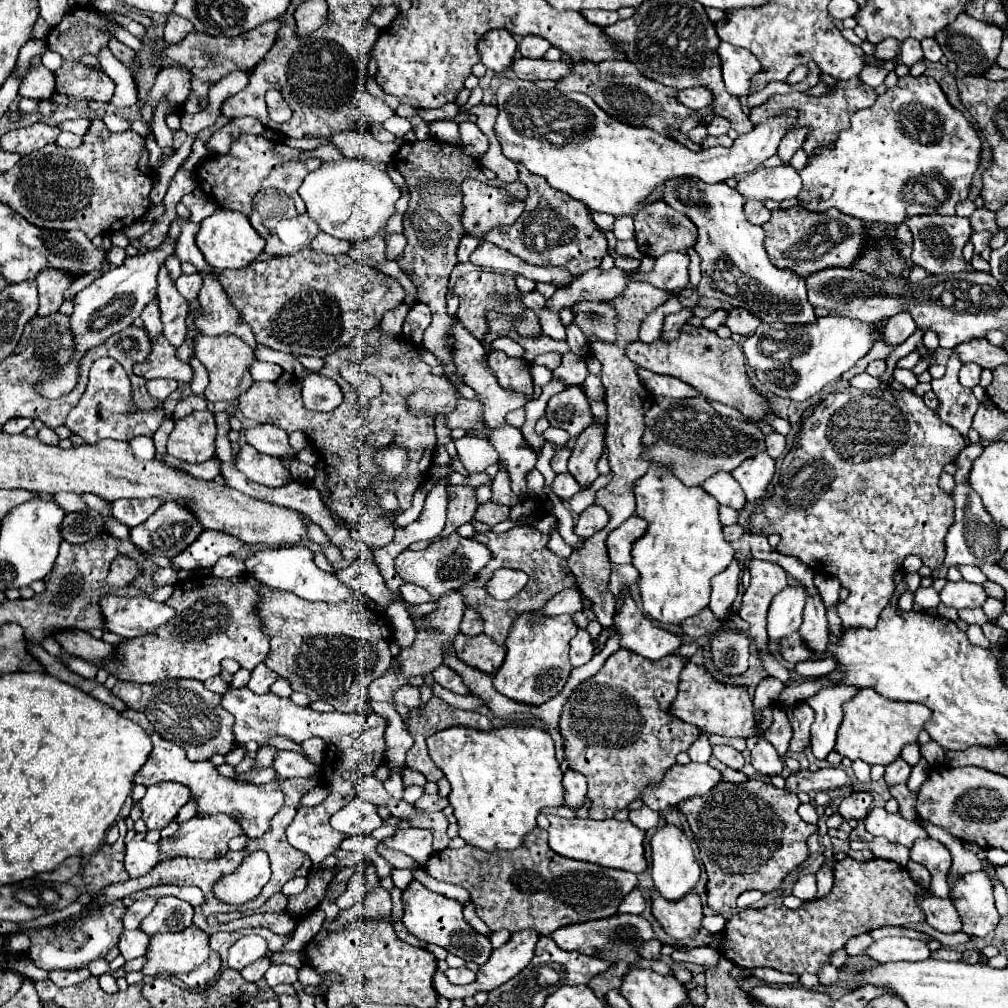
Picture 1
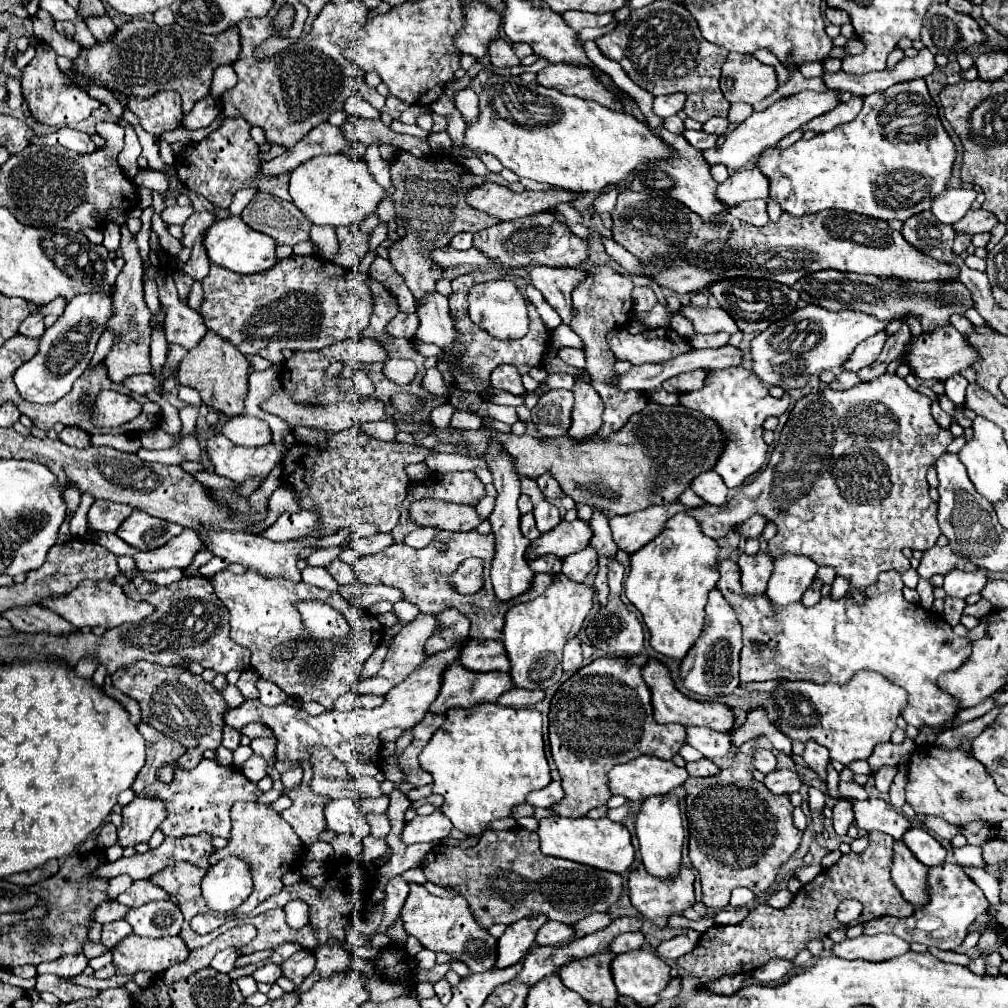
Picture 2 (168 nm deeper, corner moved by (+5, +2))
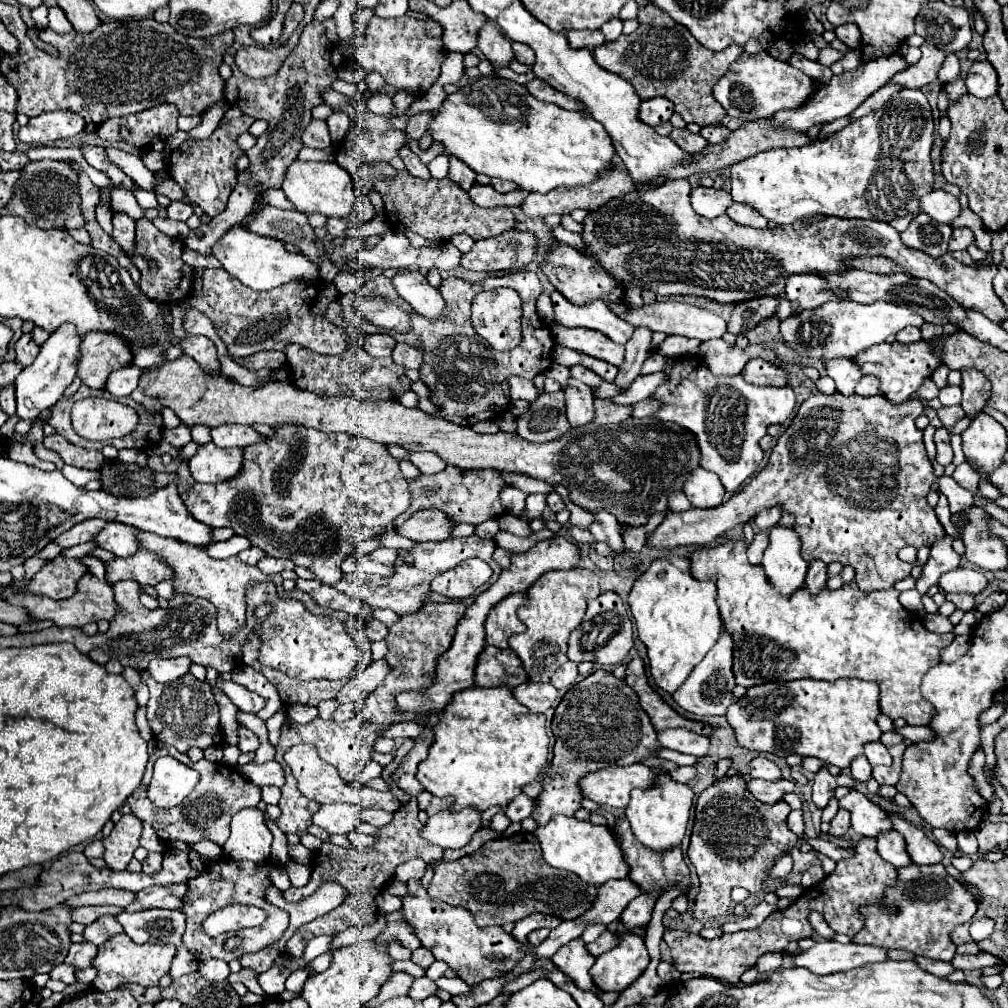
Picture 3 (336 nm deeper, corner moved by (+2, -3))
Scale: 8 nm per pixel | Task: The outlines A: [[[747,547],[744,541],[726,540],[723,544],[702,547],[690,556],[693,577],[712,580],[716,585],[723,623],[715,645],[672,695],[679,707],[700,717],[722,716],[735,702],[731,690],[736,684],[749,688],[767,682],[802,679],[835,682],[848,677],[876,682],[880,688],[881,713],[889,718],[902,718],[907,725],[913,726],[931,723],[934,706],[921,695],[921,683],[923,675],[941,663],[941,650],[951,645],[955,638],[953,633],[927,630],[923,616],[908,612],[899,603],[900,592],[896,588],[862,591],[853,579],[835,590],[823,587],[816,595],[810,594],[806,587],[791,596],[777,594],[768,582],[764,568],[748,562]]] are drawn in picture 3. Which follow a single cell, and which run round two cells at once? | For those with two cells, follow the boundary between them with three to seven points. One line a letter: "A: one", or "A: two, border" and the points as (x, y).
A: two, border (723, 621), (733, 641), (732, 672), (736, 683)

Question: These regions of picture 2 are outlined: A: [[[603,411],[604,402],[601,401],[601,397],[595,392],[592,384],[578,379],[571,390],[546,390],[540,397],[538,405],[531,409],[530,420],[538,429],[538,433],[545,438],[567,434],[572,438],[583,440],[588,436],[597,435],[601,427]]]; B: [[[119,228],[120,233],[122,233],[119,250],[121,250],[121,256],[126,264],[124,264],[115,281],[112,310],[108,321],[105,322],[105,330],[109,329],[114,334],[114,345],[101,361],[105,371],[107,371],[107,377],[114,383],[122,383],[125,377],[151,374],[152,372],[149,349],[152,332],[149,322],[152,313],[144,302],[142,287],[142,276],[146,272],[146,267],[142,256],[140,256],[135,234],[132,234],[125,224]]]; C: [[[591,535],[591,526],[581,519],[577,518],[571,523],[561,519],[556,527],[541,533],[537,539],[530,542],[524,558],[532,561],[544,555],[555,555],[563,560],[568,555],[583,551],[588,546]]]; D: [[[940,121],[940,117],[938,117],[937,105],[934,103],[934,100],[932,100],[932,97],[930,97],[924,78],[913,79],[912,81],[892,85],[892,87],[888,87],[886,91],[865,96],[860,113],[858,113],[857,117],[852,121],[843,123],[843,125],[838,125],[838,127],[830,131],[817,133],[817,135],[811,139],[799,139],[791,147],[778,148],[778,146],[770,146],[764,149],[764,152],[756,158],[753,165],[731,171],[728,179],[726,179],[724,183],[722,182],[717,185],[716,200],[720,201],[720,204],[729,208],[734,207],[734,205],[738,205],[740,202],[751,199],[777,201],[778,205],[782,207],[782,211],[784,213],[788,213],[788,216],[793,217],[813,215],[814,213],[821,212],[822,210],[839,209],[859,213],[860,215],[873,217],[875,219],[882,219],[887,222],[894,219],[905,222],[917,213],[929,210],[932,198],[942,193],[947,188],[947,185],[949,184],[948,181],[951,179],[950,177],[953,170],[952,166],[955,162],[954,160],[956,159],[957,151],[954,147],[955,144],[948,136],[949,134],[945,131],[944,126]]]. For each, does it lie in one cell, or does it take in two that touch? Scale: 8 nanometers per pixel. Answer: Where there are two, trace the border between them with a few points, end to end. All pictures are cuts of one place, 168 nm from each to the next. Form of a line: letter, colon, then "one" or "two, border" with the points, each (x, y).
A: two, border (571, 390), (573, 405), (569, 415), (570, 423), (567, 428), (567, 434)
B: one
C: one
D: two, border (753, 165), (768, 182), (768, 199)

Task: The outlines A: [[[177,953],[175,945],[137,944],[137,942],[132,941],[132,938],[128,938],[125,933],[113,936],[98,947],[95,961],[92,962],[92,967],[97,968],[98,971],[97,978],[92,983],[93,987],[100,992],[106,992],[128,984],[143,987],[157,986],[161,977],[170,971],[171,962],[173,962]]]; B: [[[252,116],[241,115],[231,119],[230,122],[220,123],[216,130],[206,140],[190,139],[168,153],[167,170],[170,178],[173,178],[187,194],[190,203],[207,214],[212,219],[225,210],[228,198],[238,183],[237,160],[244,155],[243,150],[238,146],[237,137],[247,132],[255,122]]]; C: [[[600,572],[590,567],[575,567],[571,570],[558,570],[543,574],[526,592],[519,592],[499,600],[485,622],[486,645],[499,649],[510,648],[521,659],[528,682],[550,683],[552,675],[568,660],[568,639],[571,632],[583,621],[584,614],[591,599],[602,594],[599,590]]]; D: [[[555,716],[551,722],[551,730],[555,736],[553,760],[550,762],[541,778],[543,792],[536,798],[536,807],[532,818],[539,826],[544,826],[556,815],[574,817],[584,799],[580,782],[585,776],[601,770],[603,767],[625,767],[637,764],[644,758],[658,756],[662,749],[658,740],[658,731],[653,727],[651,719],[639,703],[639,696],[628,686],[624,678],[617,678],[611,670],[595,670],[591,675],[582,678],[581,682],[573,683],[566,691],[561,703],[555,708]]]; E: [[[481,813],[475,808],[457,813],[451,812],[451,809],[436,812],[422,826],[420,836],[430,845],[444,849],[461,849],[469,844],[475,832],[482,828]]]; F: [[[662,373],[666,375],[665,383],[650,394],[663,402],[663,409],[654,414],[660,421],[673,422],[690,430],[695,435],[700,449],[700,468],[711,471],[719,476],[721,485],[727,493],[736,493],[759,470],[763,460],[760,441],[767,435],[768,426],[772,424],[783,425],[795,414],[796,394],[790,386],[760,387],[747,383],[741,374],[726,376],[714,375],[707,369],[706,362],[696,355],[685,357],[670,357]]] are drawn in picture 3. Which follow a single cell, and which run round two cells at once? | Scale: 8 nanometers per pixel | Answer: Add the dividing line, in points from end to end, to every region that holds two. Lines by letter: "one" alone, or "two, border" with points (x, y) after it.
A: one
B: one
C: two, border (526, 590), (527, 600), (517, 611), (525, 629), (514, 633), (507, 640), (509, 647)
D: one
E: one
F: one

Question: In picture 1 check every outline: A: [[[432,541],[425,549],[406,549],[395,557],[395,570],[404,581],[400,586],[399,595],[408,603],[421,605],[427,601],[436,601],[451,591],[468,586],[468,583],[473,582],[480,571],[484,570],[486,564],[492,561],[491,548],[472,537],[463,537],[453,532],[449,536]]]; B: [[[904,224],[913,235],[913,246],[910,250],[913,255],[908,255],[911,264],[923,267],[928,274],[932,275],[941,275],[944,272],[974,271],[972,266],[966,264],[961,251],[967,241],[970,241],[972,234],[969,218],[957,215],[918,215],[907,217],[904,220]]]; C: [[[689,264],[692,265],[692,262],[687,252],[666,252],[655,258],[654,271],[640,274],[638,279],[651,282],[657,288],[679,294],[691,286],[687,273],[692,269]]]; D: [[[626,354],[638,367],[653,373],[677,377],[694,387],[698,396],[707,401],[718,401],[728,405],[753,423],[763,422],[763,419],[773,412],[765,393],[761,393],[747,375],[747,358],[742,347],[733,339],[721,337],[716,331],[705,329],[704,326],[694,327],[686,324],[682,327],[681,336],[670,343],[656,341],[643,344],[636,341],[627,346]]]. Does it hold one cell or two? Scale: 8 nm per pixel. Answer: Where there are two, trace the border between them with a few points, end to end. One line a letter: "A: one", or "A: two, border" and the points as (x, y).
A: two, border (404, 582), (421, 586), (433, 599)
B: one
C: one
D: one

